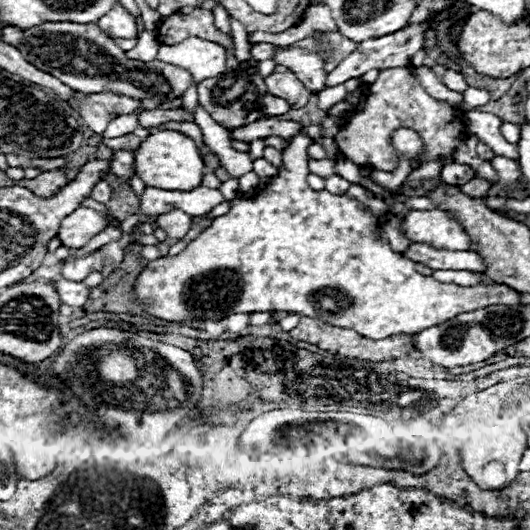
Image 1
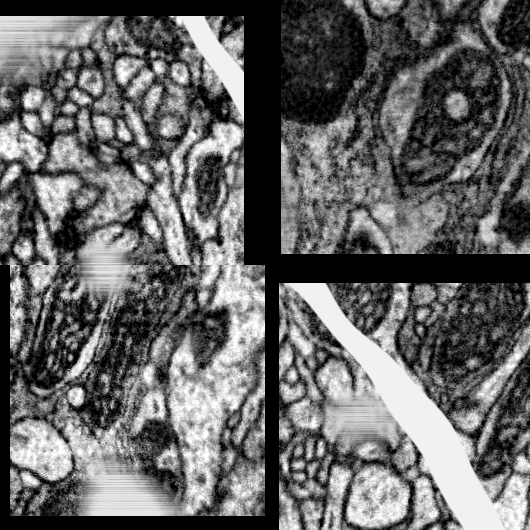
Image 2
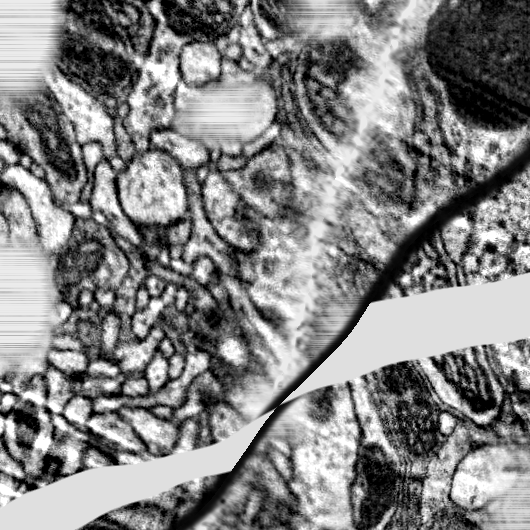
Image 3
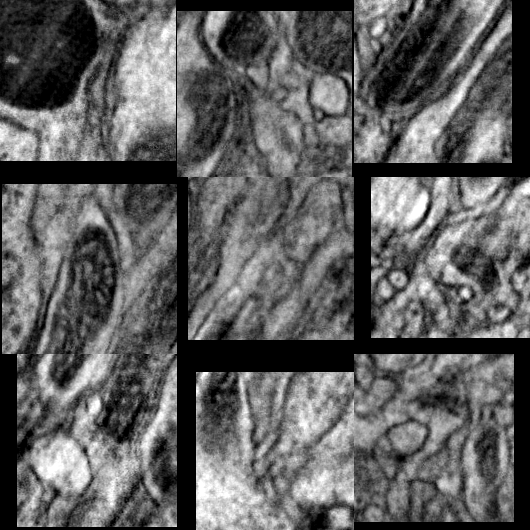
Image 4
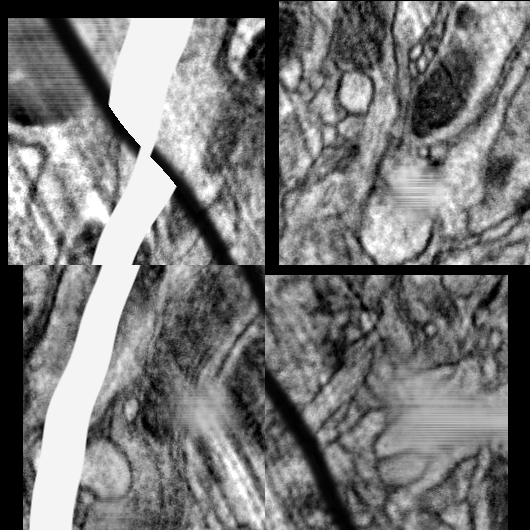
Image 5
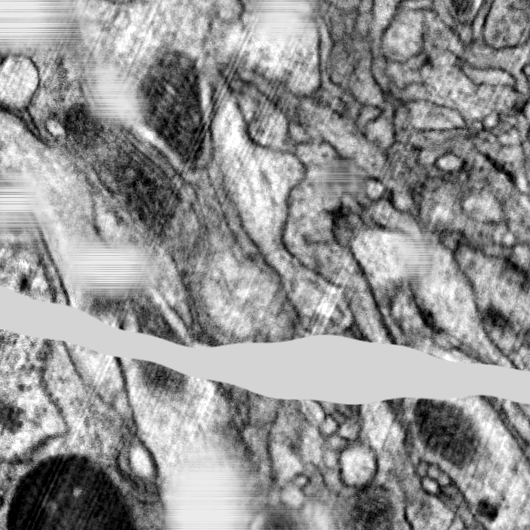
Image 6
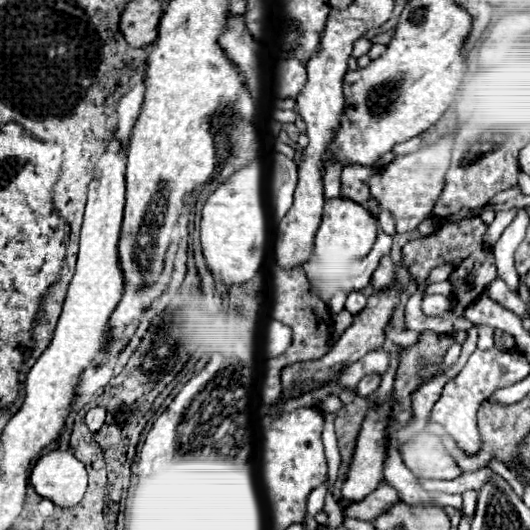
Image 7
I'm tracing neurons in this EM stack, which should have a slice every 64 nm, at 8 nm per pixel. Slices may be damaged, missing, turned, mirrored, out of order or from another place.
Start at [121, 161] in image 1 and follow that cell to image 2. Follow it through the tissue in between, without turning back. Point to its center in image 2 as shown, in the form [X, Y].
[368, 451]

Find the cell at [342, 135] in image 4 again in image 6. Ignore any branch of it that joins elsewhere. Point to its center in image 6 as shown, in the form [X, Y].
[349, 429]

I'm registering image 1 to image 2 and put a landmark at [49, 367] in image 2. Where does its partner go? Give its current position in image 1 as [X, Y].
[411, 451]

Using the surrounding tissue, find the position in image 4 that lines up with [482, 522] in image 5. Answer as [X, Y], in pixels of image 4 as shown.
[471, 492]

